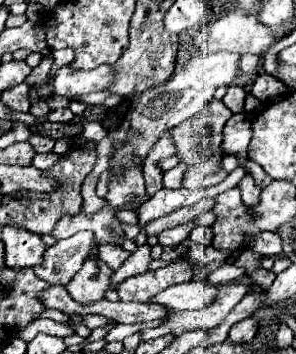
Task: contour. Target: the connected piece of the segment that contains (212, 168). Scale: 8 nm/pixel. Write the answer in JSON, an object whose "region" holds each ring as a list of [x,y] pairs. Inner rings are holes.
{"region":[[[213,99],[209,103],[209,107],[205,107],[205,111],[199,111],[195,117],[187,119],[185,123],[181,123],[179,127],[173,129],[177,155],[179,155],[181,161],[187,163],[187,173],[185,173],[183,187],[187,187],[187,189],[205,189],[205,187],[213,187],[213,185],[217,185],[225,179],[227,173],[219,165],[219,161],[223,157],[221,131],[223,131],[223,125],[227,123],[227,119],[231,115],[233,113],[223,105],[223,101]]]}

